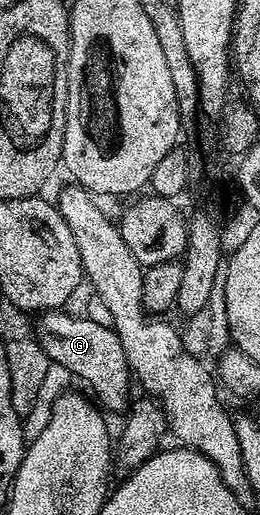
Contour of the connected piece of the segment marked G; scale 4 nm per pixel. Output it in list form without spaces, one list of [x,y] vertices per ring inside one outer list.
[[[55,310],[43,312],[37,317],[36,339],[39,346],[44,354],[48,354],[51,365],[58,367],[59,364],[64,371],[75,372],[95,392],[93,395],[97,403],[107,413],[125,413],[132,403],[132,373],[120,338],[109,323],[92,321],[85,314],[69,316],[68,313],[66,310]]]

